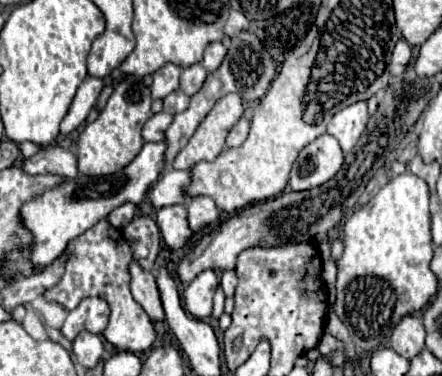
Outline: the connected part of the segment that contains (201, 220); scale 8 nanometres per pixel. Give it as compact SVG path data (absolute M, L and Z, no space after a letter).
M204 195L192 197L188 201L186 209L188 209L188 225L192 231L200 231L202 227L218 221L218 217L220 217L216 203Z

